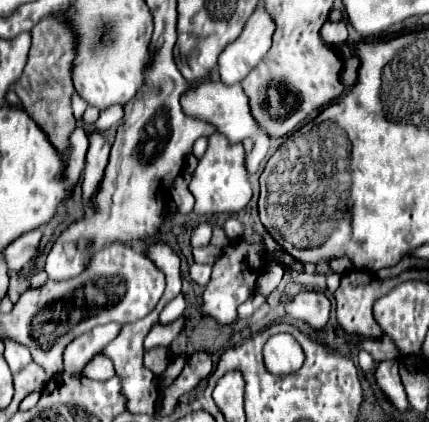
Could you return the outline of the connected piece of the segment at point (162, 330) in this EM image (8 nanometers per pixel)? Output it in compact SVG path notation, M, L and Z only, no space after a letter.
M180 316L178 320L174 320L174 322L168 324L168 326L156 324L156 326L148 332L148 336L146 336L146 340L144 340L144 348L150 350L150 348L156 348L156 346L170 346L170 344L176 340L176 336L184 330L184 322L186 322L186 318Z

